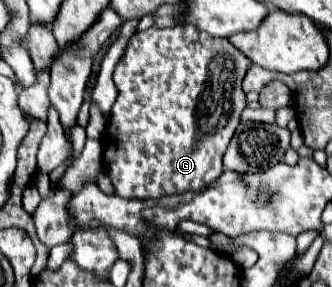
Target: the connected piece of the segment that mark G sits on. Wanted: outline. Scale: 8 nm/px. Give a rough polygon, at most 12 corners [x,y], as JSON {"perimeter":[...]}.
{"perimeter":[[193,26],[137,32],[101,146],[115,194],[197,192],[249,58]]}

